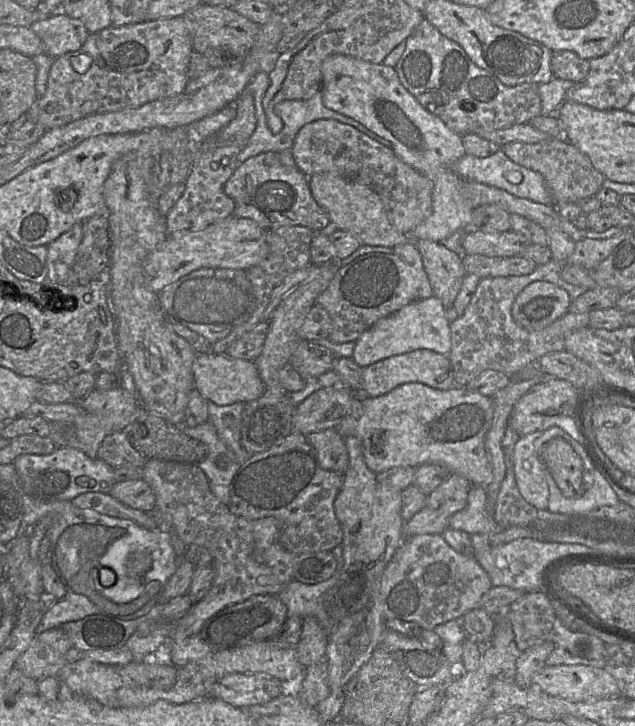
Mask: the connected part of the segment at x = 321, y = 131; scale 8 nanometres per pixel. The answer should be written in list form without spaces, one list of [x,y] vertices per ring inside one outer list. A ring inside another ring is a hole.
[[[321,119],[303,126],[291,152],[297,167],[308,177],[316,173],[333,173],[372,188],[381,198],[389,222],[401,233],[410,234],[432,211],[433,183],[426,176],[403,162],[393,151],[353,126],[336,120]]]

